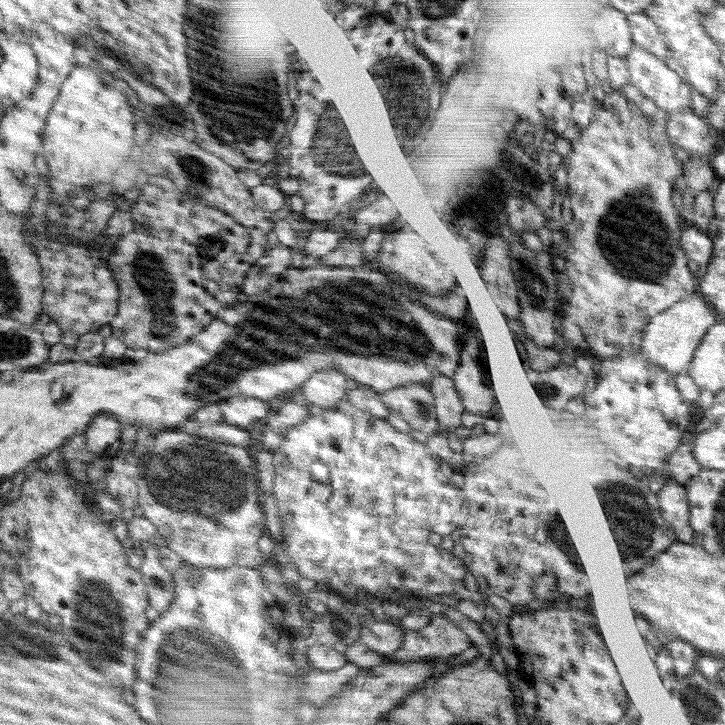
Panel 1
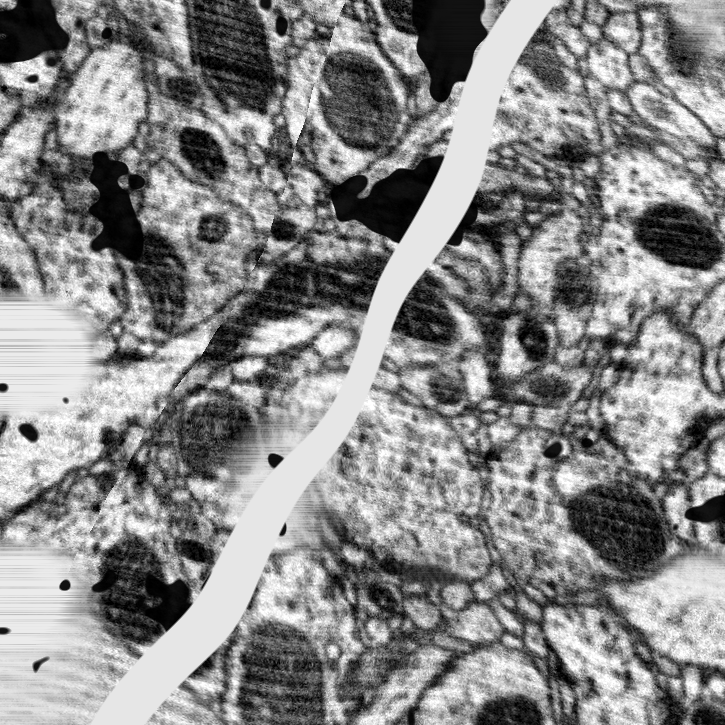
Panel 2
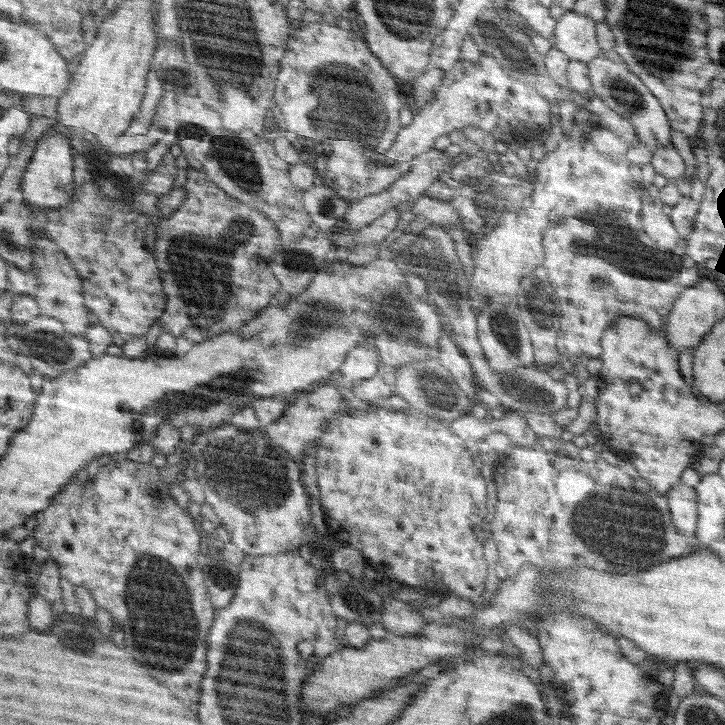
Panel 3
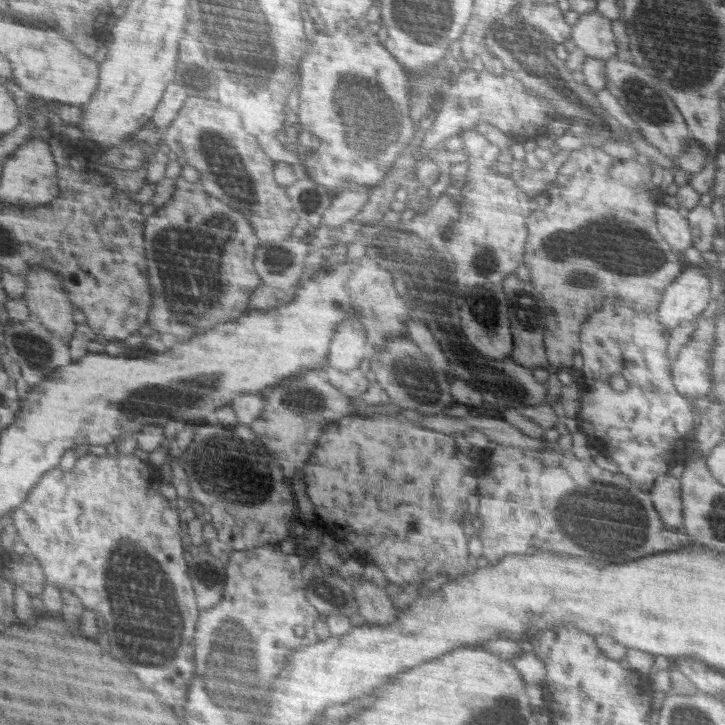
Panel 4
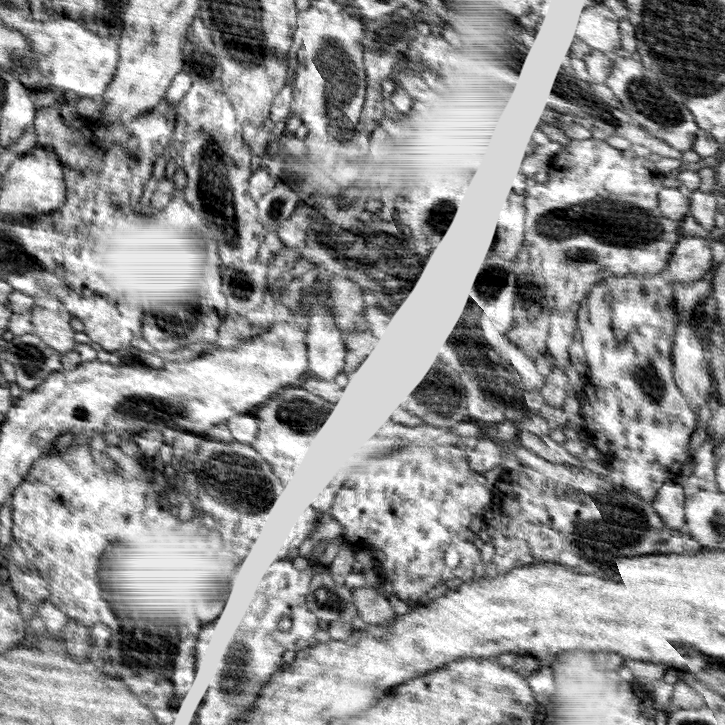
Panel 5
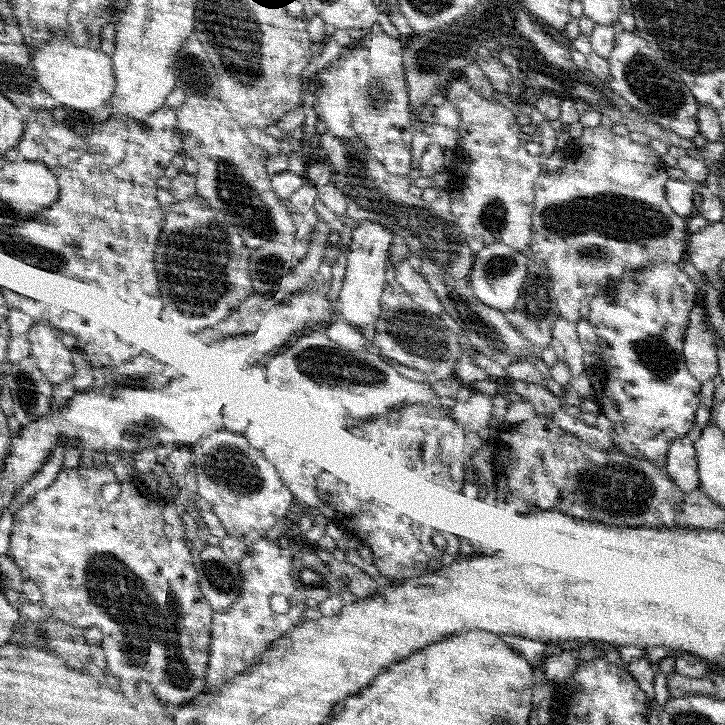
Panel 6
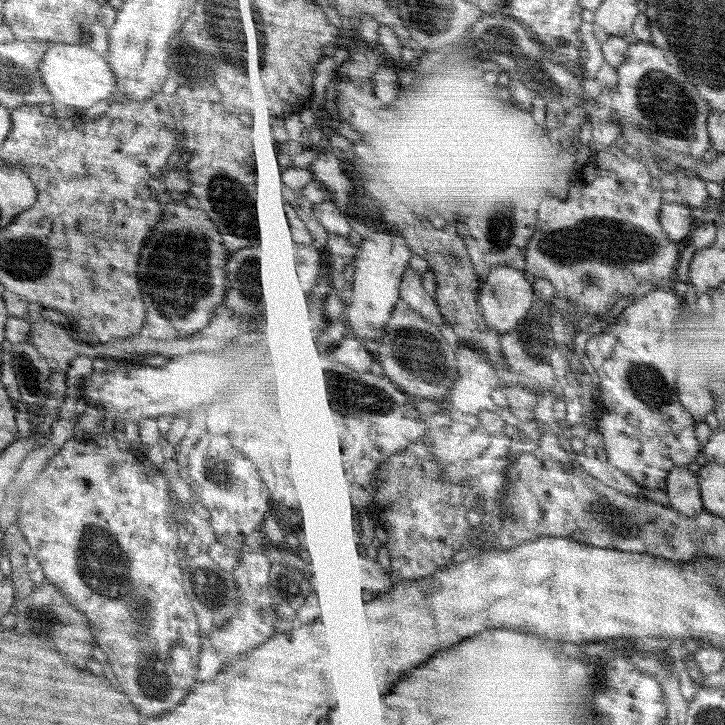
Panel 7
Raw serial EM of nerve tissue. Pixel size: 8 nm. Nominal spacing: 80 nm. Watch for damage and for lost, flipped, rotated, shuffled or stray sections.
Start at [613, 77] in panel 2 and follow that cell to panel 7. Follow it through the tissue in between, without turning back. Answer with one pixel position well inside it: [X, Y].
[616, 15]

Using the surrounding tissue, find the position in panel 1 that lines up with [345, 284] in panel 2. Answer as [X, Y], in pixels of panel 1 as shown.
[330, 317]

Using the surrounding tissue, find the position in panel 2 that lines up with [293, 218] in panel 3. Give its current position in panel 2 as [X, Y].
[266, 217]

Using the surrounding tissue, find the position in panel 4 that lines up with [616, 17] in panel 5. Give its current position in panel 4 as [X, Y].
[610, 15]

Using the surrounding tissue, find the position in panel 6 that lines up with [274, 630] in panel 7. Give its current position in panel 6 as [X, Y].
[293, 618]

